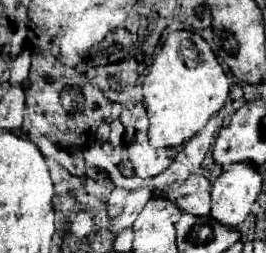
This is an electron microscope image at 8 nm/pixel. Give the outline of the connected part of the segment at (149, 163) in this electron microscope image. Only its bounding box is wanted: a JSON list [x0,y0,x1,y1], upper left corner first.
[126,135,174,179]

